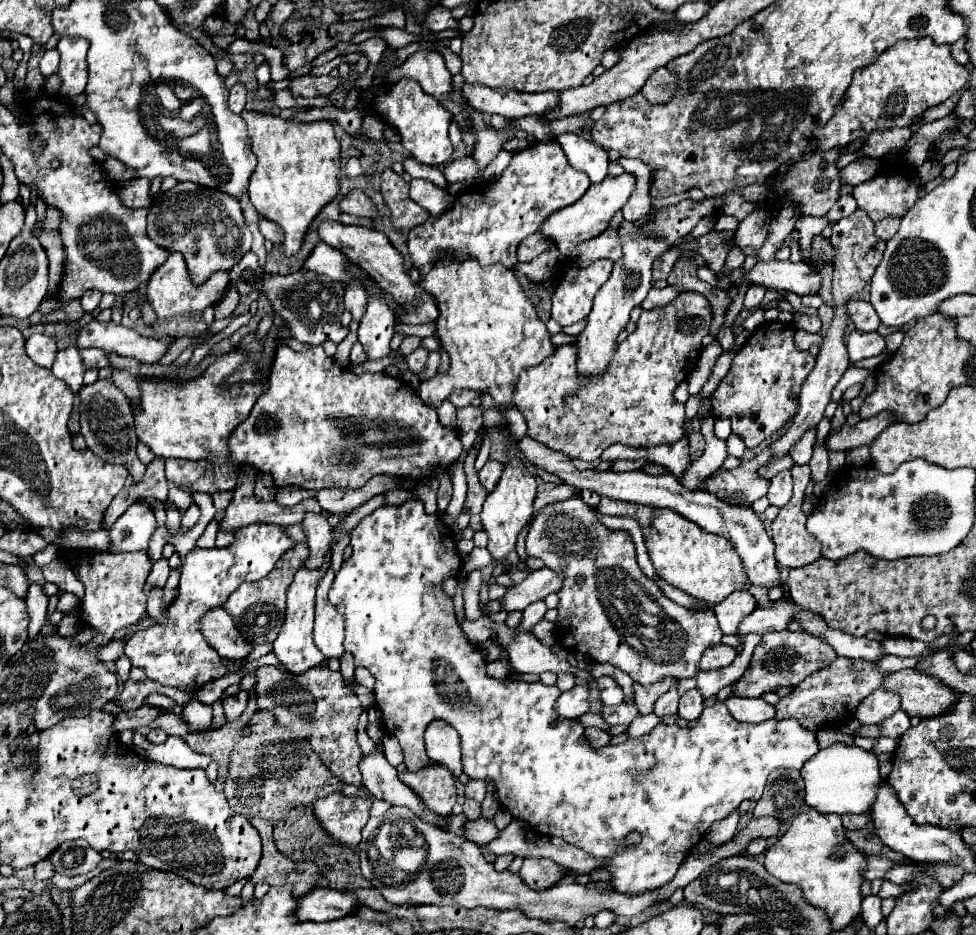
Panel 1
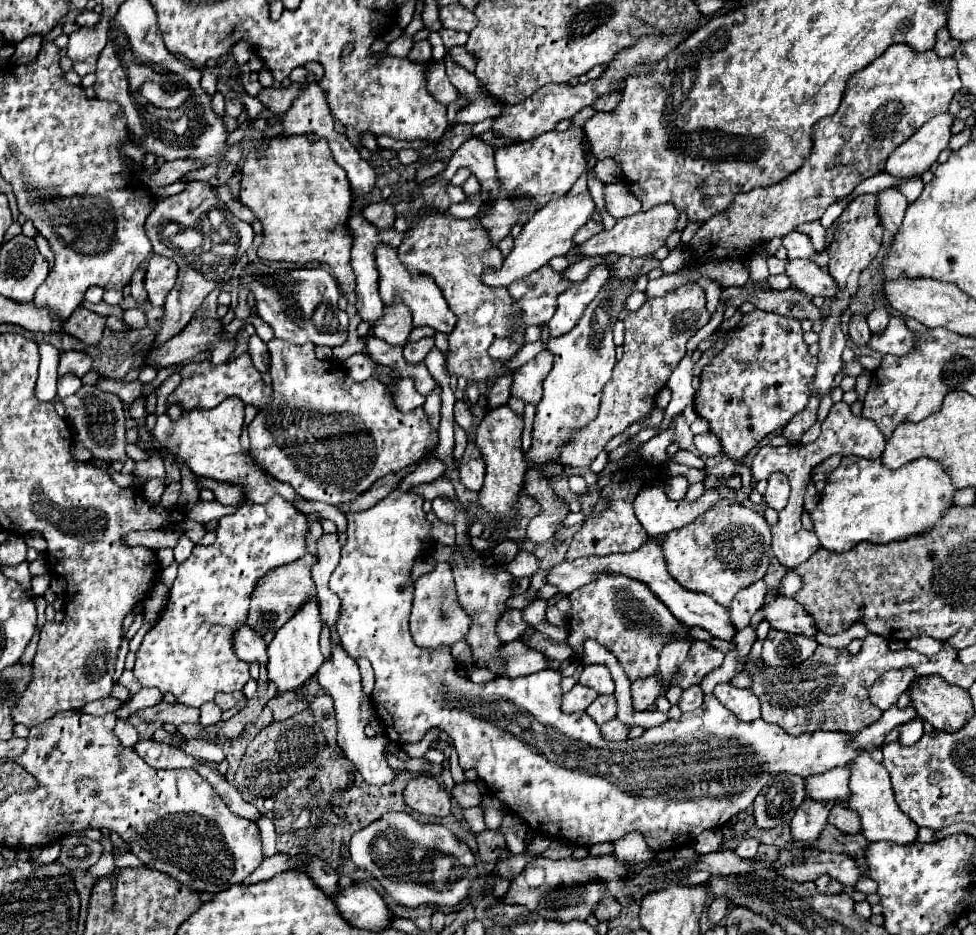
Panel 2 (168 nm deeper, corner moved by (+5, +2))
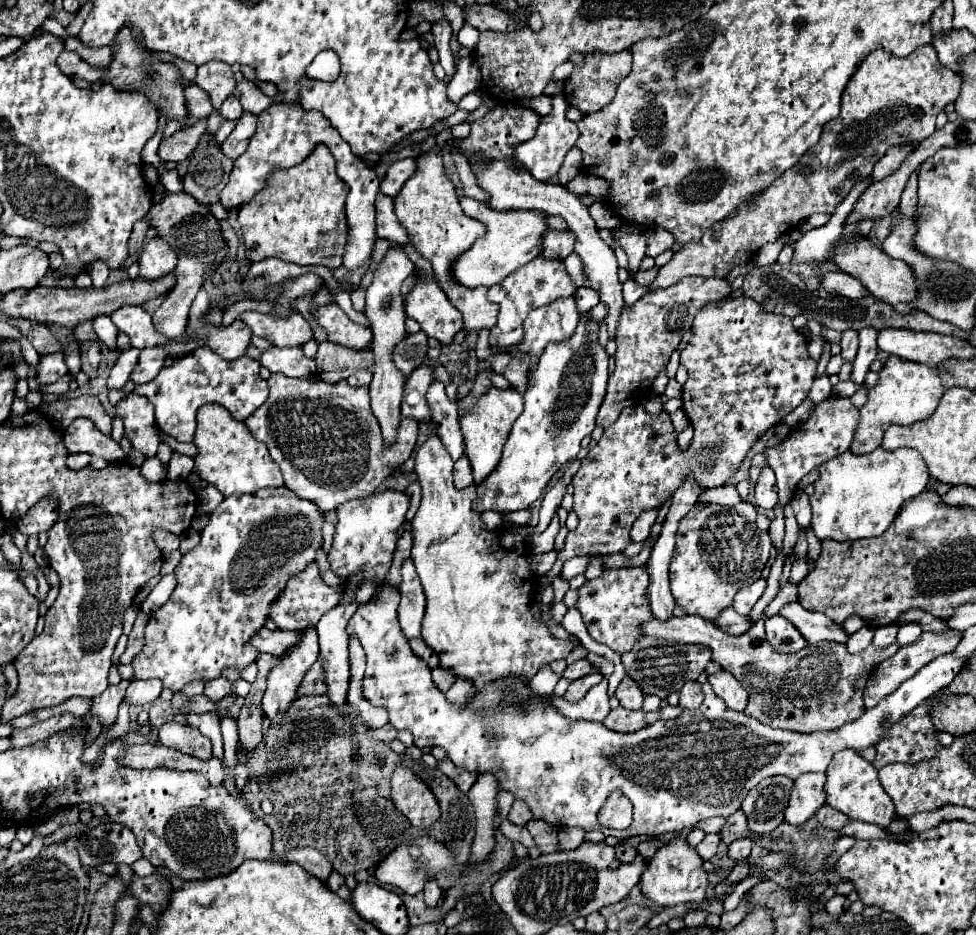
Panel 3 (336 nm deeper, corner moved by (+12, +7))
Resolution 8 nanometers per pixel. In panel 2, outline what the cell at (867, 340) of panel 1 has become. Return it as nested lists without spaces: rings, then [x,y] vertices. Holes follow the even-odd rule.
[[[893,316],[891,322],[887,324],[885,332],[873,334],[867,346],[873,352],[879,352],[881,356],[885,356],[885,354],[903,356],[913,348],[913,334],[911,334],[911,330],[905,326],[905,322],[901,318]]]

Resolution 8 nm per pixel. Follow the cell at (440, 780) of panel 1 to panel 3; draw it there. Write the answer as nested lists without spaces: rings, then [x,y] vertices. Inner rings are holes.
[[[398,767],[392,775],[392,793],[390,799],[414,827],[428,829],[440,819],[440,807],[432,799],[432,791],[420,783],[410,769]]]

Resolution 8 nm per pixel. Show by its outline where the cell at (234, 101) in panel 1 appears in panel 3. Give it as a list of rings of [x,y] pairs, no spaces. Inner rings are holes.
[[[232,95],[220,107],[222,119],[228,119],[228,121],[238,121],[242,117],[242,113],[244,113],[244,109],[240,107],[240,101],[238,99],[232,99]]]

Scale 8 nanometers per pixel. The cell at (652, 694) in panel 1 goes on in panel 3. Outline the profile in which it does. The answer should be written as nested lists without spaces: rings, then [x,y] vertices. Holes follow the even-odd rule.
[[[624,677],[622,683],[616,689],[616,697],[620,699],[620,705],[626,709],[642,709],[644,693],[632,683],[632,679]]]

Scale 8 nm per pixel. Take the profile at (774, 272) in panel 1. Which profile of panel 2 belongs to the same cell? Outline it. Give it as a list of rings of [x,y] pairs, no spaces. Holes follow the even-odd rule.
[[[787,260],[785,274],[791,284],[807,296],[831,298],[835,294],[835,280],[831,280],[831,276],[813,260]]]

